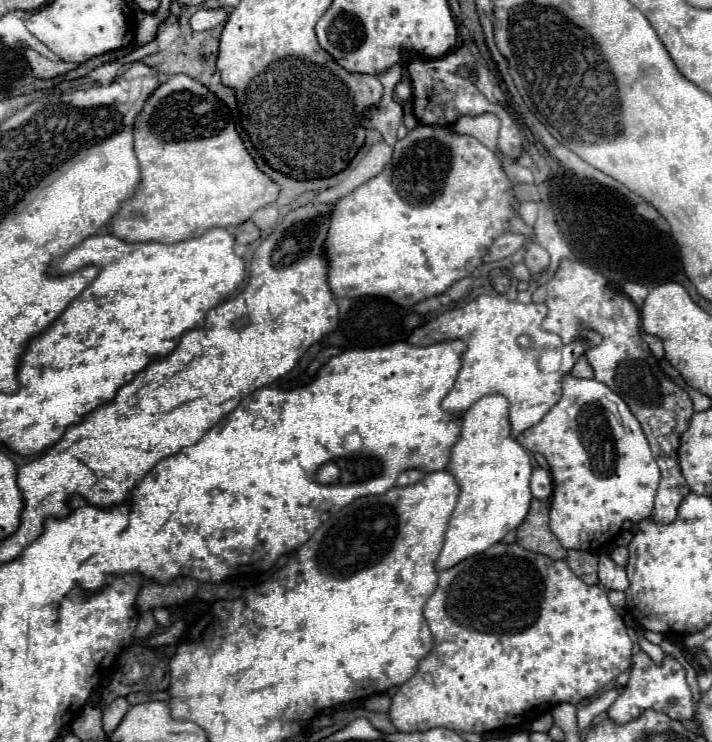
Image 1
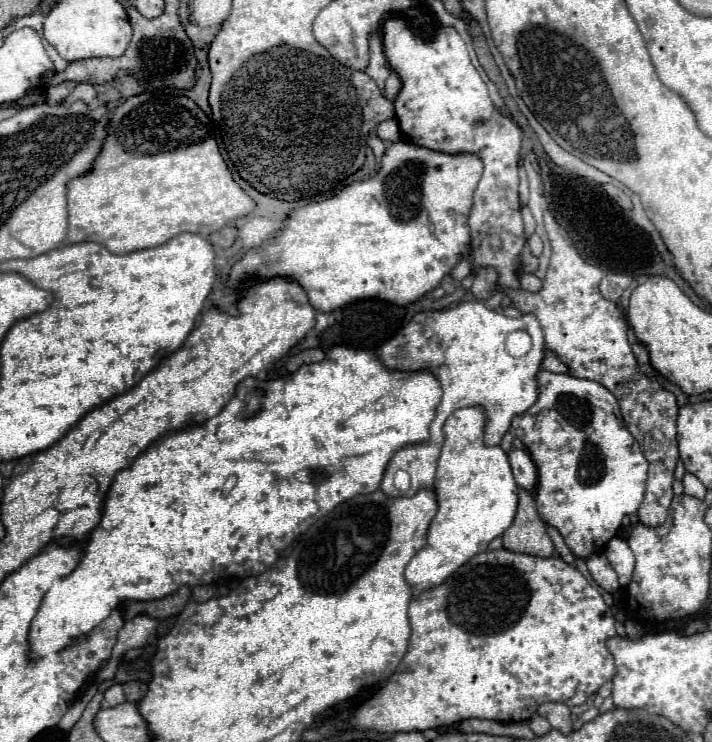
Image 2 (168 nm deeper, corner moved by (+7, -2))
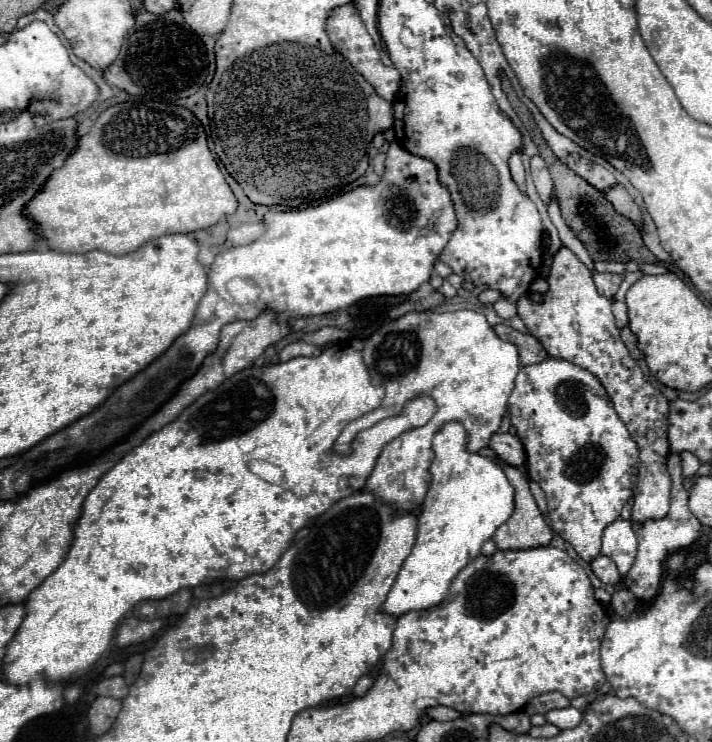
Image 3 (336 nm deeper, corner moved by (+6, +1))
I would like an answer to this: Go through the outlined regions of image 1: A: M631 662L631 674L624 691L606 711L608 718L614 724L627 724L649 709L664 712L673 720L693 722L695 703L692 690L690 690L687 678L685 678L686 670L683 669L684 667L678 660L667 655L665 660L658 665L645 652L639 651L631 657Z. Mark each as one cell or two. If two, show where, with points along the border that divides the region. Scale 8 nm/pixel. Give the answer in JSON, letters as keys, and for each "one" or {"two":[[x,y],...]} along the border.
{"A":"one"}

